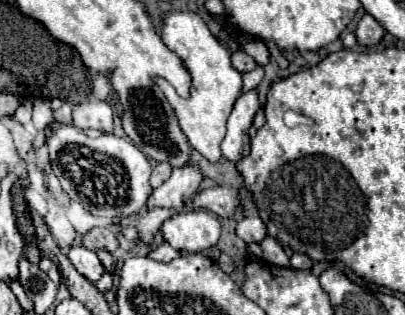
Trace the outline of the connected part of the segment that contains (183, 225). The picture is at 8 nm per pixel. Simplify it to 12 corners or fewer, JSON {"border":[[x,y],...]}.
{"border":[[184,211],[162,225],[178,253],[218,243],[220,223],[206,211]]}

